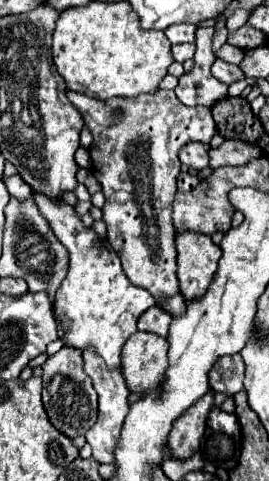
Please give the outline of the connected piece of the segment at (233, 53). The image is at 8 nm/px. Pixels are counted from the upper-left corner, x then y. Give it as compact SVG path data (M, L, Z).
M226 43L218 52L217 58L238 65L245 56L245 51Z

